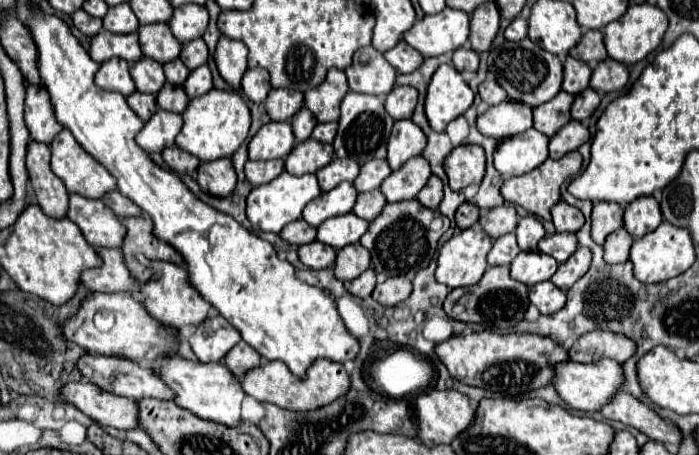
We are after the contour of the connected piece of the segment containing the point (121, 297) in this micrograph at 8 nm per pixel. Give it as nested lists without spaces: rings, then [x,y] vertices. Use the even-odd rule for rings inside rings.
[[[88,293],[80,309],[70,315],[62,323],[62,335],[64,339],[84,347],[90,353],[98,355],[114,355],[114,357],[128,357],[130,361],[136,361],[140,365],[150,365],[162,355],[168,355],[176,349],[174,339],[164,341],[156,333],[158,321],[152,319],[146,309],[130,295],[130,293]]]

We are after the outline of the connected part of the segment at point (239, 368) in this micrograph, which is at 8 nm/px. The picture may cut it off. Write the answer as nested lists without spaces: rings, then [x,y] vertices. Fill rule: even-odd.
[[[244,341],[236,343],[226,357],[222,359],[222,363],[230,369],[230,373],[238,379],[244,377],[244,373],[252,367],[258,367],[262,363],[262,357],[258,357],[258,353],[254,353],[254,349],[250,345],[246,345]]]

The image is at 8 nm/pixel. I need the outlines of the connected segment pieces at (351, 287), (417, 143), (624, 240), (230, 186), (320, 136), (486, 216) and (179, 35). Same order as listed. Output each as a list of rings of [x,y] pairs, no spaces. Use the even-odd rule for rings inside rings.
[[[368,269],[360,277],[356,277],[352,281],[346,281],[344,285],[346,285],[346,291],[350,295],[354,295],[358,299],[366,299],[366,297],[372,295],[372,291],[376,287],[376,273],[374,273],[374,269]]]
[[[394,121],[392,135],[388,141],[388,163],[396,171],[400,169],[408,159],[420,155],[426,147],[426,135],[414,121]]]
[[[618,229],[618,231],[610,233],[610,237],[604,243],[604,259],[606,259],[606,263],[616,265],[616,263],[628,261],[632,243],[634,243],[634,239],[630,237],[630,233],[626,229]]]
[[[230,159],[200,163],[196,181],[202,191],[214,197],[230,197],[230,193],[236,189],[236,171]]]
[[[318,123],[314,127],[312,139],[322,141],[322,143],[332,143],[336,137],[336,129],[338,129],[338,123]]]
[[[502,205],[502,207],[494,207],[494,209],[488,209],[486,213],[482,213],[478,223],[492,239],[498,239],[516,229],[518,213],[516,213],[514,205]]]
[[[182,5],[174,11],[170,29],[180,43],[188,43],[204,35],[208,27],[208,9],[204,5]]]

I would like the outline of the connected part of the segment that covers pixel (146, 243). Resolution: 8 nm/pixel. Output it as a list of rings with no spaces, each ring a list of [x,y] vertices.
[[[146,213],[136,217],[126,217],[122,219],[122,225],[126,227],[126,239],[122,243],[124,265],[128,267],[130,275],[134,275],[134,279],[138,279],[140,283],[150,279],[150,271],[134,259],[136,253],[144,253],[148,259],[170,261],[176,265],[182,263],[182,257],[178,257],[178,251],[174,251],[170,245],[166,245],[164,241],[158,241],[152,235],[150,217],[146,217]]]

